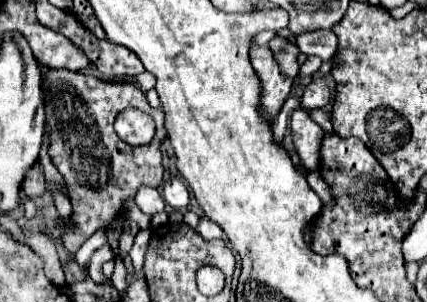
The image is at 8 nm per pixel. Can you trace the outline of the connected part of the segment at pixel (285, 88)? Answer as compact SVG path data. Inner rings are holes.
M251 43L251 63L261 79L263 93L261 93L261 111L269 119L277 117L281 105L289 97L293 79L287 77L281 69L279 63L273 57L273 51L269 45L255 45Z

